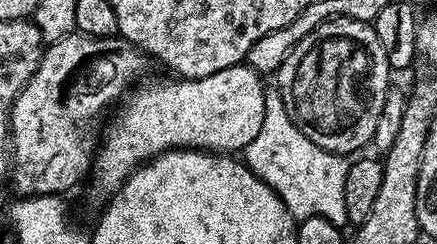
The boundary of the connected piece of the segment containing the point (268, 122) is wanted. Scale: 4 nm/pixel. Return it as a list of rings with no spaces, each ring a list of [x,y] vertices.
[[[268,88],[264,91],[266,112],[262,116],[262,129],[258,136],[250,140],[250,144],[242,151],[242,161],[250,167],[264,183],[282,200],[282,204],[291,212],[293,219],[303,220],[322,216],[322,220],[330,220],[330,224],[341,228],[349,225],[346,216],[346,172],[350,165],[349,159],[342,154],[335,154],[326,148],[318,148],[314,140],[310,140],[300,131],[298,124],[286,112],[286,104],[282,100],[279,89]]]

